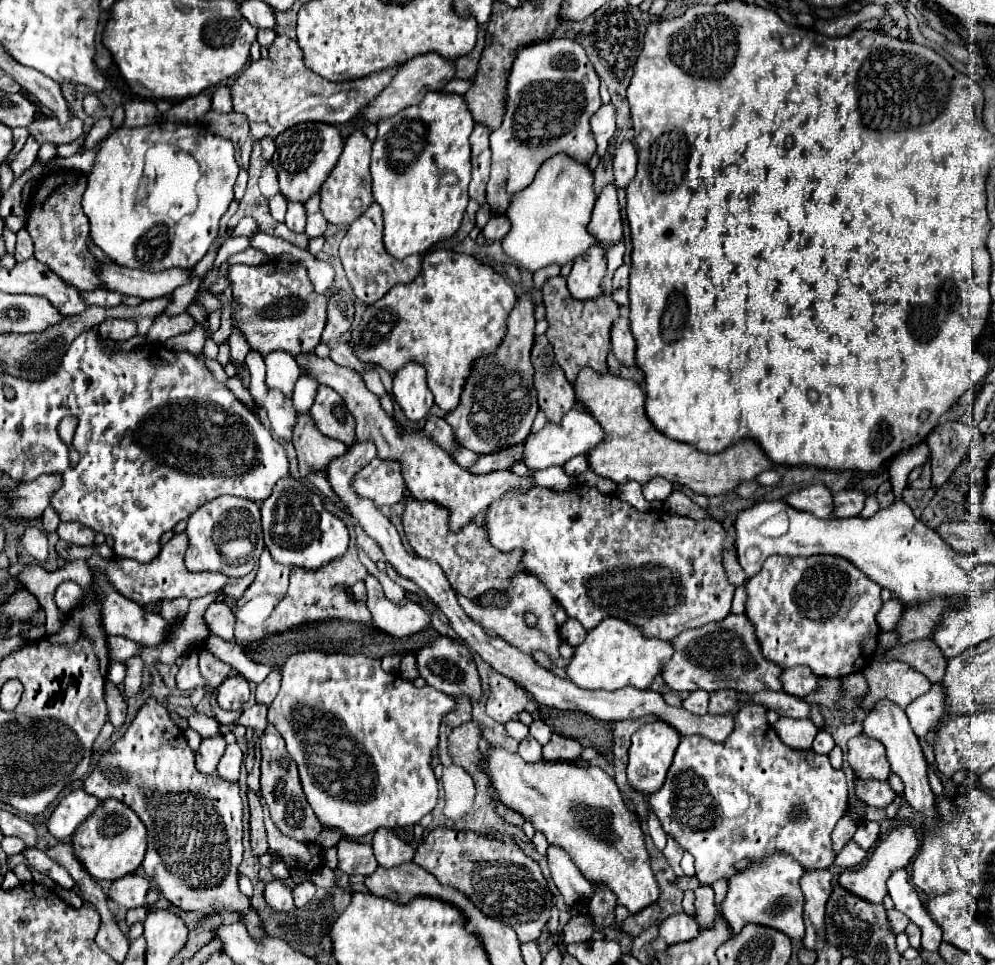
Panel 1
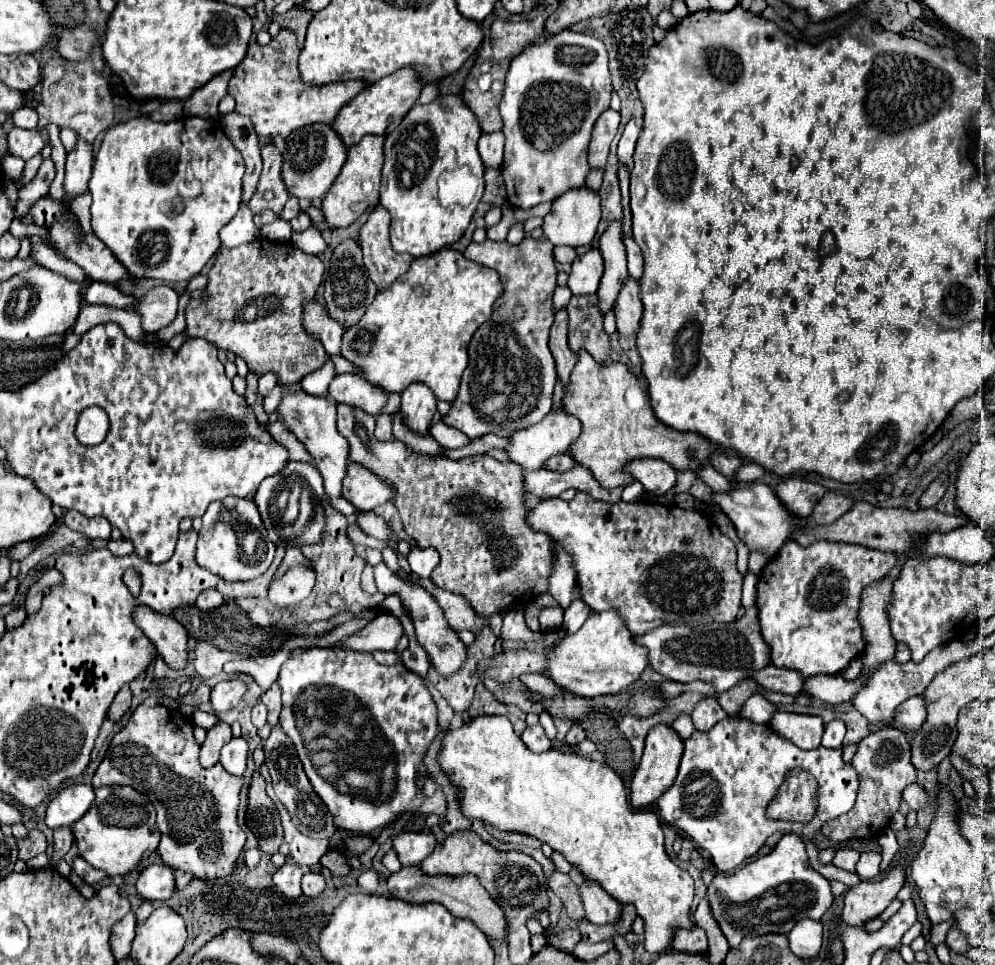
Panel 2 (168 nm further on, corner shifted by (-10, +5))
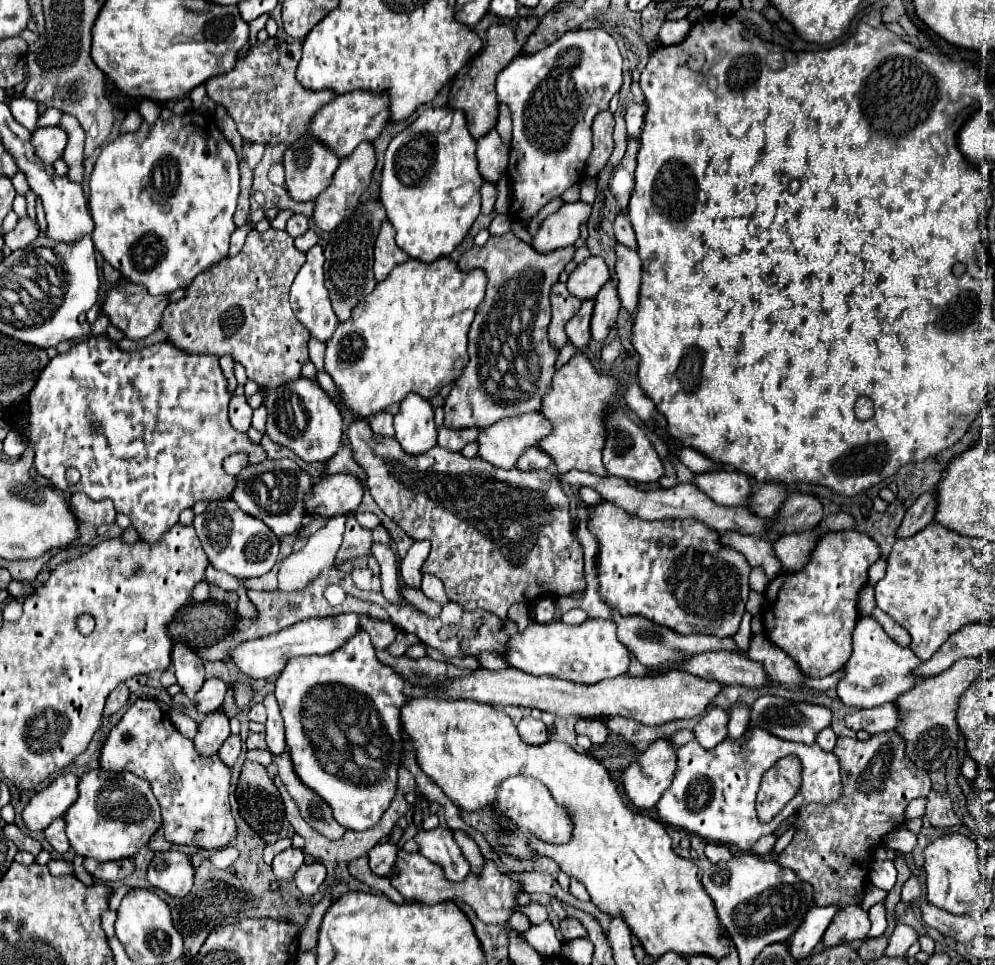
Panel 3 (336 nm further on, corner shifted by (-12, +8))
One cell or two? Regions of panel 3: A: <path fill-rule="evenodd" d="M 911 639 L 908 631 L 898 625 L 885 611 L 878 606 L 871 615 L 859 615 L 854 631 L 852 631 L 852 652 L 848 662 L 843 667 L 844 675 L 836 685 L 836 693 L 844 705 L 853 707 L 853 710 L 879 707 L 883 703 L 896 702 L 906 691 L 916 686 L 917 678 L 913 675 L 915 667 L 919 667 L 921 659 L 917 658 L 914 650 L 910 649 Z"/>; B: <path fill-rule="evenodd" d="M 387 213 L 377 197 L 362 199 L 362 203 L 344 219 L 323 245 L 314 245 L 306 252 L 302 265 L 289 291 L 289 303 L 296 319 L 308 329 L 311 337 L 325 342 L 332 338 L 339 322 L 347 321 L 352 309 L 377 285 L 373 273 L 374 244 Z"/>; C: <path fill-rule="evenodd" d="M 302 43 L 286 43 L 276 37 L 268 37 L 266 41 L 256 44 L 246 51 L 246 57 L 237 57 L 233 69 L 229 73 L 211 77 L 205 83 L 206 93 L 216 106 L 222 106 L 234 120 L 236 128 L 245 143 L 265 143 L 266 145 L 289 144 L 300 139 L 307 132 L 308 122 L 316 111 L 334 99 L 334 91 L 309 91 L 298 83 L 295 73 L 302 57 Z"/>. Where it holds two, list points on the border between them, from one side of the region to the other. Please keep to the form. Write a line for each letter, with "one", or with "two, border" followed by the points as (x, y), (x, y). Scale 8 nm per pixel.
A: two, border (871, 615), (890, 637), (902, 646), (908, 647)
B: two, border (324, 246), (324, 283), (338, 322)
C: one

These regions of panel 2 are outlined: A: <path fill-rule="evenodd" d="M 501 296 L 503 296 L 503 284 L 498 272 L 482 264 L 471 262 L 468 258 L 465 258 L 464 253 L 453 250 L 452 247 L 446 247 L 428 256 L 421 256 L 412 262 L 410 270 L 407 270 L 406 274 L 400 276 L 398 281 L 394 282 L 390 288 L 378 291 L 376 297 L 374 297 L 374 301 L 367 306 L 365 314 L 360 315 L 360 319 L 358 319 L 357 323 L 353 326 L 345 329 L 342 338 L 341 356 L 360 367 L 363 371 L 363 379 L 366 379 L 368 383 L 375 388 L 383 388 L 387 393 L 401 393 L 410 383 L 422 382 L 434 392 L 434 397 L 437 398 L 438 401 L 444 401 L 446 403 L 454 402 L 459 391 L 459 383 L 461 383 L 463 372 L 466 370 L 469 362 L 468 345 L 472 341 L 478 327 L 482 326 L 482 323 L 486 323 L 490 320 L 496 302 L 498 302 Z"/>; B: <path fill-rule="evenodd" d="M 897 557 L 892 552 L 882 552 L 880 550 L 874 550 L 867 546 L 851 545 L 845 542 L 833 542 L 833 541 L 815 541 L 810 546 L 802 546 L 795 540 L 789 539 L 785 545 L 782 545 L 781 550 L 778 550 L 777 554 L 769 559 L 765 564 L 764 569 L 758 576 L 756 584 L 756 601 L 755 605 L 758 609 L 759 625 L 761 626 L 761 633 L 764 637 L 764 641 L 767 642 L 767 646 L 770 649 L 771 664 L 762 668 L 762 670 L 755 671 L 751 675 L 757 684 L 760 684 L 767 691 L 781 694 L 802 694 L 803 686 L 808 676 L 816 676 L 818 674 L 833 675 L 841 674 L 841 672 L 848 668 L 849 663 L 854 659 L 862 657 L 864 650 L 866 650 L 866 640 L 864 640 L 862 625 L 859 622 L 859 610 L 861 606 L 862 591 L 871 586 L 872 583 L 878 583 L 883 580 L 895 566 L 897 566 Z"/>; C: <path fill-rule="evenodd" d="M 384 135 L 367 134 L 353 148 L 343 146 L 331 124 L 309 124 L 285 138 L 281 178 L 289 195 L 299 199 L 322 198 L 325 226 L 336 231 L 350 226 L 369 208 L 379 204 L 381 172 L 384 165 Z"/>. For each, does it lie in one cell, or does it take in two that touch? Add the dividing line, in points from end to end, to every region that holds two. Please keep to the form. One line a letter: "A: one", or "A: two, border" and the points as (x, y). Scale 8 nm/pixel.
A: one
B: two, border (771, 662), (776, 666), (797, 669), (805, 677)
C: two, border (348, 148), (340, 171), (322, 199)

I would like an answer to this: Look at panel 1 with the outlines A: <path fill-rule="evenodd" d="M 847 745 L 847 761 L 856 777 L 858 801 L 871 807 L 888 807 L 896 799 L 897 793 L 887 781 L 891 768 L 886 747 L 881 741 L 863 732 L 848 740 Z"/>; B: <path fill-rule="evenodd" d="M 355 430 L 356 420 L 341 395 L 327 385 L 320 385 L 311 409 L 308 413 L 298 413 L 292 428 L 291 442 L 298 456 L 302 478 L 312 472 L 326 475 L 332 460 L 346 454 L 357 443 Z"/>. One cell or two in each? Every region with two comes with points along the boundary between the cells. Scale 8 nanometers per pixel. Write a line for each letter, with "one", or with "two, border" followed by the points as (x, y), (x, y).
A: two, border (886, 780), (871, 780), (856, 781)
B: two, border (308, 412), (322, 433), (329, 438), (340, 441), (349, 449)

